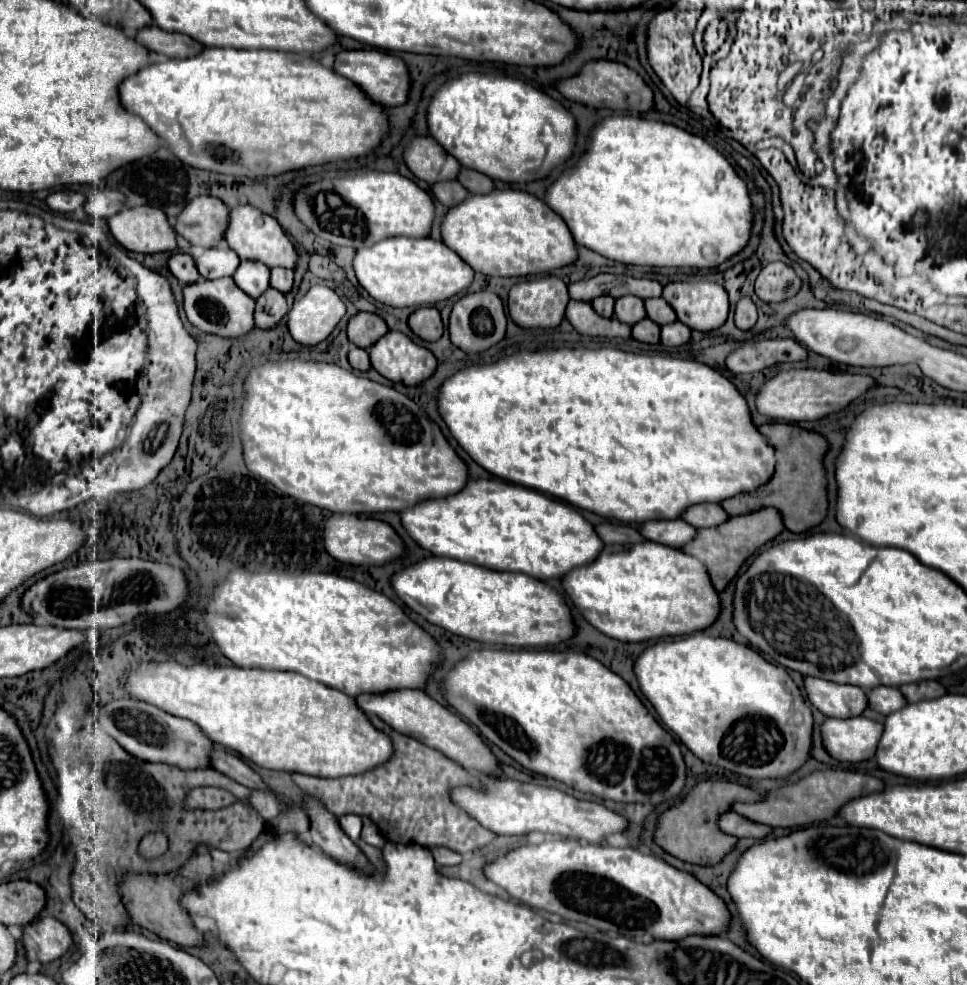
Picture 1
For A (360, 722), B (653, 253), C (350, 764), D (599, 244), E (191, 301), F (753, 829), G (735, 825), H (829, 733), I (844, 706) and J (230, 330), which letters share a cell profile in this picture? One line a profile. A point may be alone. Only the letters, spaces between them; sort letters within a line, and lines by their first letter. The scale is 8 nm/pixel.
A C
B D
E J
F G
H
I

